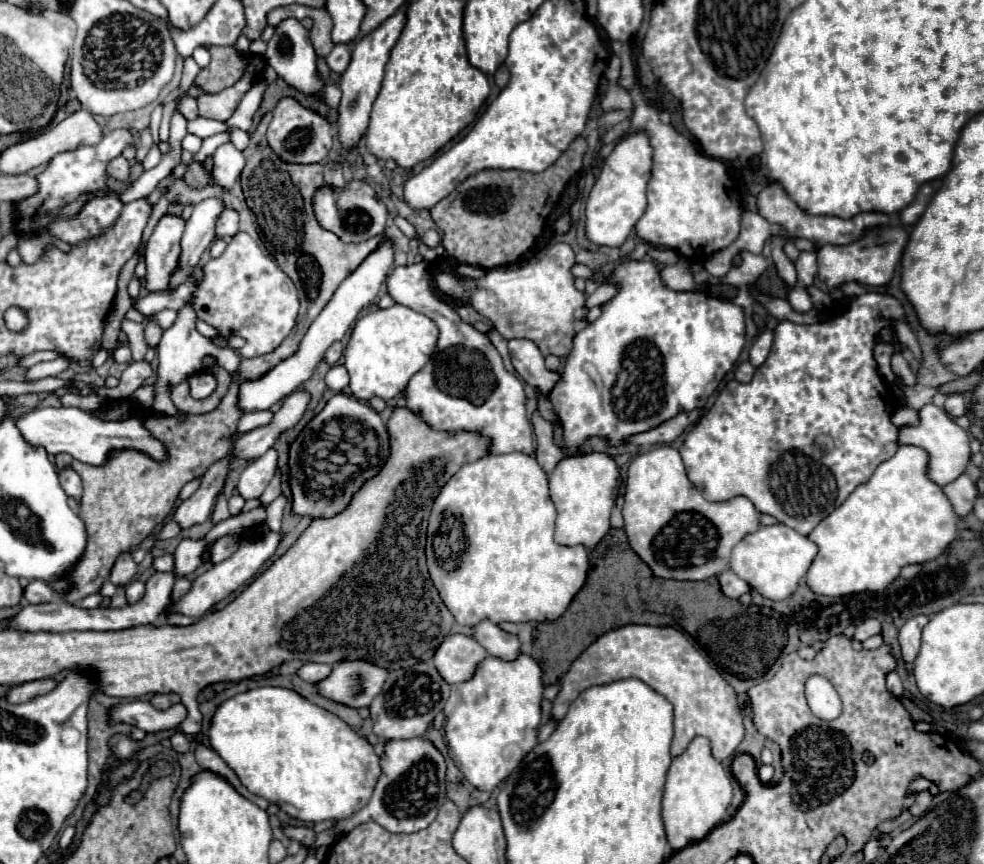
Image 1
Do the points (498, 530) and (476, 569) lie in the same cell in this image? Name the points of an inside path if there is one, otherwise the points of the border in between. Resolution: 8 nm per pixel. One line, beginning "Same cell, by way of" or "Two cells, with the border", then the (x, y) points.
Same cell, by way of (483, 539)

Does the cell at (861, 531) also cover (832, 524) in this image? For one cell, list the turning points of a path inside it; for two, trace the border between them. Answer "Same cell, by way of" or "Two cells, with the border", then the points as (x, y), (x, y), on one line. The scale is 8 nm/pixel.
Same cell, by way of (847, 526)

